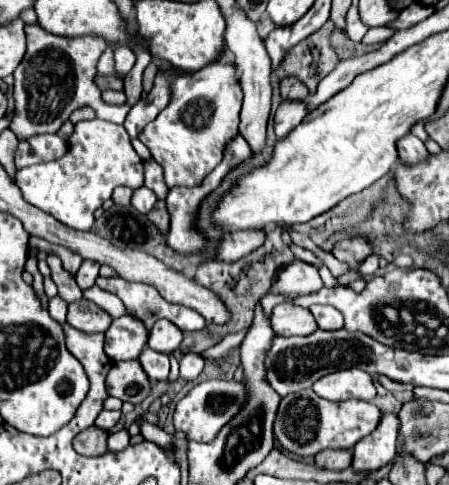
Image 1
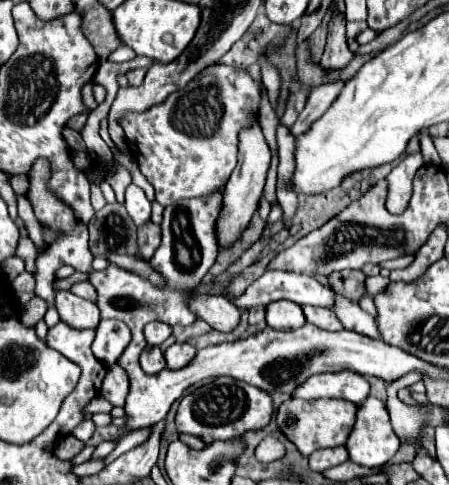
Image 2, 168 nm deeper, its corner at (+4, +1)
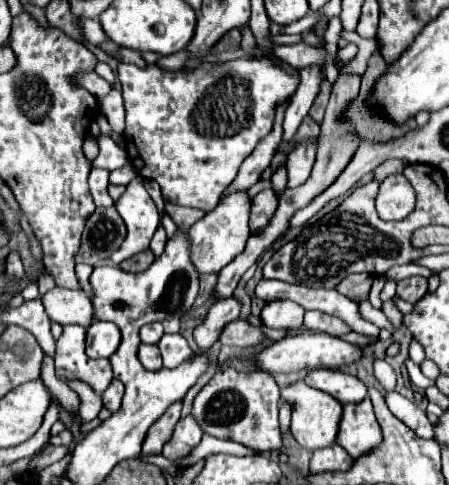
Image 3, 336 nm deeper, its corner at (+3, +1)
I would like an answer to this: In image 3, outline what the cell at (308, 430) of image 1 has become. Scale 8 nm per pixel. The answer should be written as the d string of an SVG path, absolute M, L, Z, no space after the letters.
M303 380L289 384L281 390L281 400L291 404L291 432L293 438L307 450L319 450L335 444L337 428L341 422L341 404L333 400L329 394L323 394L311 386L307 386Z

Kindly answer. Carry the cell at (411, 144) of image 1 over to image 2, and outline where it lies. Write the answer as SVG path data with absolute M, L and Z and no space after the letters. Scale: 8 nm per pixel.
M420 152L406 154L402 162L386 176L388 180L388 210L390 212L402 212L410 200L412 194L412 178L418 172L418 168L424 164L424 158Z

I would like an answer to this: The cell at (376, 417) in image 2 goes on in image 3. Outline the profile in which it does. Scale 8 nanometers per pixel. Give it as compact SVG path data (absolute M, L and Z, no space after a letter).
M365 398L359 404L345 404L343 416L337 432L337 444L349 452L349 456L359 458L373 450L381 442L381 428L373 414L371 400Z

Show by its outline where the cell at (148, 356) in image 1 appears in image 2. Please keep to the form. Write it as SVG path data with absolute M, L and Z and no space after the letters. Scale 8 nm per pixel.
M146 346L140 354L140 366L146 370L146 374L158 374L160 370L164 370L166 362L162 350L156 346Z

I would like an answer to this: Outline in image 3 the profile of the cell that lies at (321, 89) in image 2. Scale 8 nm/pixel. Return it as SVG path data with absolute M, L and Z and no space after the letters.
M305 140L301 144L297 144L295 152L287 156L287 188L297 188L301 184L307 182L313 162L315 162L315 142L313 140Z

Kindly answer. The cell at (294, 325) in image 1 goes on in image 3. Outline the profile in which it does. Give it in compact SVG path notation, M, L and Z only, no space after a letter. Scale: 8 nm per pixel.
M277 300L267 302L261 308L261 322L267 328L285 328L285 330L297 330L303 326L303 314L305 310L289 300Z

